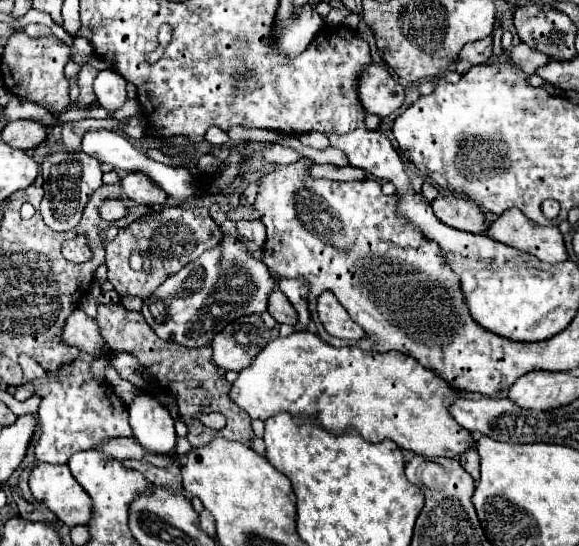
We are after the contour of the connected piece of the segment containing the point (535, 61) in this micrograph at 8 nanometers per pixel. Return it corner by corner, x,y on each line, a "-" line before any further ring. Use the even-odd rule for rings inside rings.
526,43
514,45
514,47
508,51
508,57
510,57
510,61
512,61
516,67
520,67
520,69
522,69
524,73
528,73
528,75
532,75
540,65
546,65
546,63
548,63
548,59
546,59
544,55
538,55
538,51
526,47

